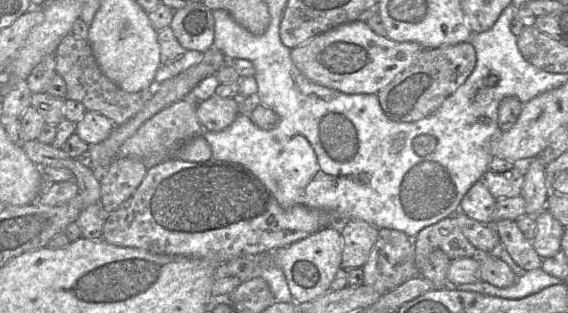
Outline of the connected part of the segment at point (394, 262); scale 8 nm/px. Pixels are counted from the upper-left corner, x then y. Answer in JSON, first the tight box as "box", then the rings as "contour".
{"box":[362,229,419,295],"contour":[[[379,229],[378,239],[362,270],[363,284],[374,287],[383,295],[419,275],[415,262],[414,239],[395,229]]]}

